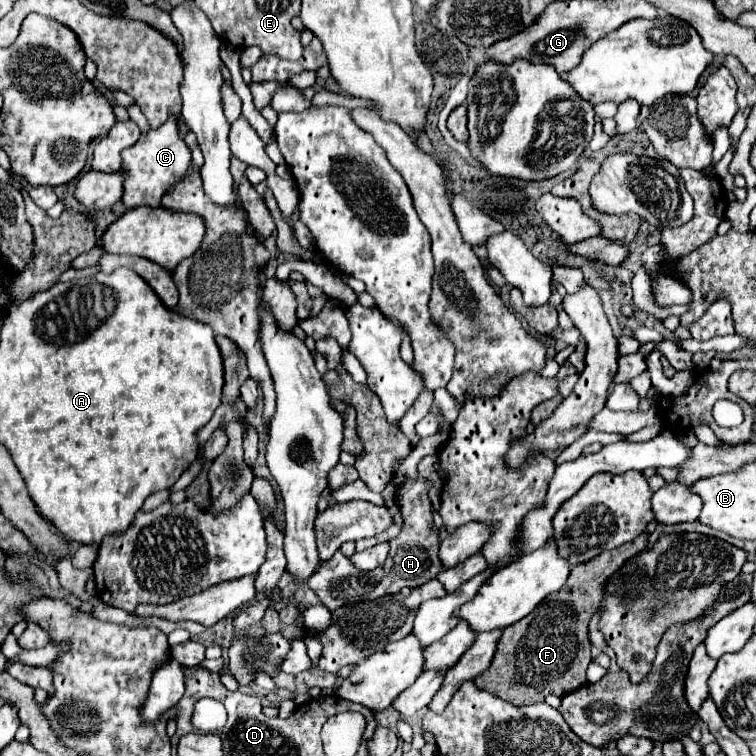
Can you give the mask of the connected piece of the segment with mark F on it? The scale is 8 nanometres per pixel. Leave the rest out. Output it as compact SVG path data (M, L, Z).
M641 533L637 541L621 545L613 551L603 551L597 559L573 567L561 591L543 599L541 607L537 607L533 615L527 615L521 623L503 631L489 669L475 677L473 683L513 705L541 703L551 693L565 695L585 685L585 671L591 663L589 621L597 613L603 599L605 579L609 579L627 559L641 553L645 545L647 535Z

